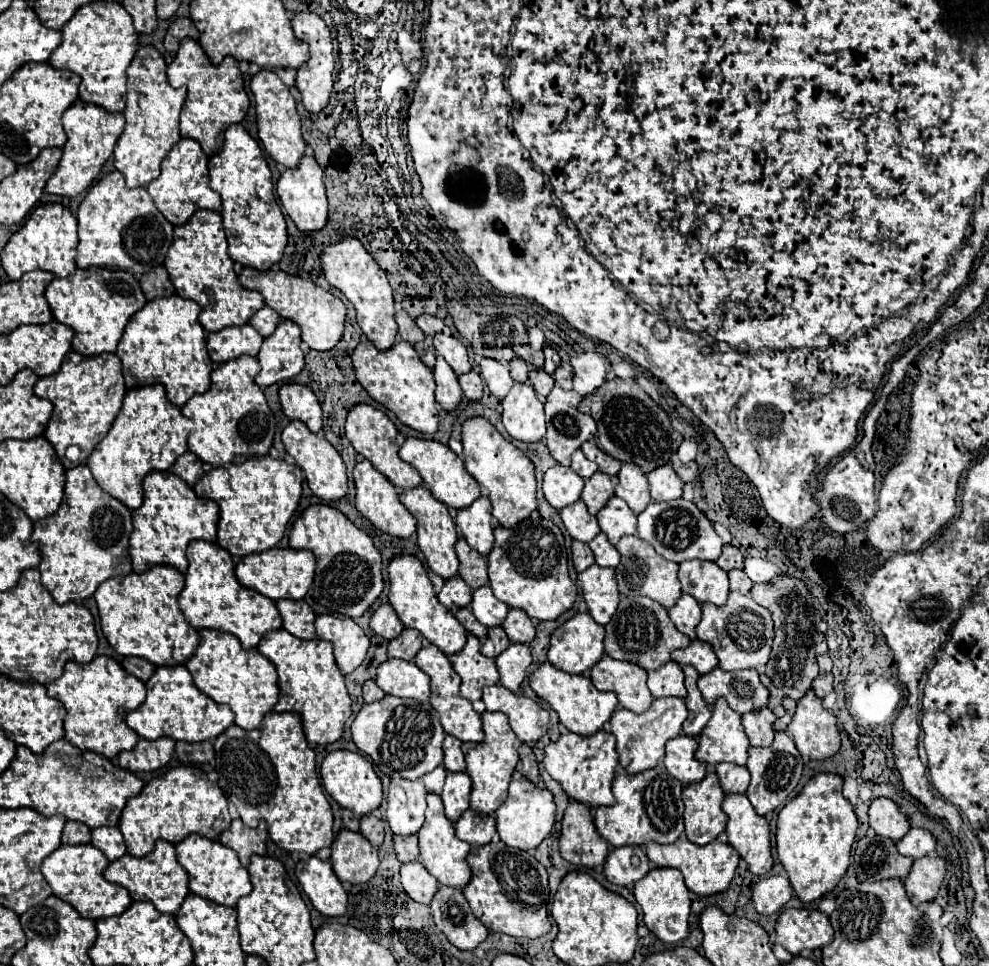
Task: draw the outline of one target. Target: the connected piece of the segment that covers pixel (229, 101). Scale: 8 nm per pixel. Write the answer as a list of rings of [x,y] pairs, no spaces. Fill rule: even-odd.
[[[185,37],[167,69],[167,77],[173,87],[187,87],[187,99],[181,111],[181,137],[195,139],[205,155],[215,155],[223,145],[225,129],[233,123],[241,123],[249,111],[249,95],[245,91],[237,59],[225,57],[223,63],[213,65],[201,45],[195,39]]]

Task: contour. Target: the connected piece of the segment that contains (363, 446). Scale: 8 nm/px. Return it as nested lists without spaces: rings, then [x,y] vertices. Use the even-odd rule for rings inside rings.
[[[359,403],[355,405],[345,421],[345,433],[347,439],[351,441],[351,445],[355,447],[357,453],[361,453],[367,461],[371,461],[371,465],[381,471],[383,475],[389,477],[389,481],[399,487],[399,489],[411,489],[421,485],[421,475],[409,465],[405,463],[397,451],[399,451],[399,443],[397,443],[397,427],[393,425],[393,421],[379,409],[375,409],[373,405],[367,403]]]

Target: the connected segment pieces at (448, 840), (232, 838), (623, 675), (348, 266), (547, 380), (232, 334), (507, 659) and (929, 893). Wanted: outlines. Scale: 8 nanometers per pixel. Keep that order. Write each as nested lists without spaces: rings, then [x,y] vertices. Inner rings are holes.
[[[427,793],[427,811],[425,811],[425,823],[419,829],[419,857],[425,865],[425,869],[441,883],[447,887],[465,887],[471,879],[471,871],[469,865],[465,863],[465,857],[471,849],[469,843],[461,841],[455,835],[455,827],[453,823],[445,817],[443,813],[443,801],[437,793]]]
[[[233,819],[229,829],[219,835],[219,841],[231,849],[237,851],[241,865],[249,865],[249,857],[253,853],[263,855],[265,853],[265,841],[267,841],[267,827],[265,821],[259,821],[259,827],[251,829],[241,819]]]
[[[605,655],[597,665],[593,665],[589,675],[599,691],[613,691],[623,709],[643,713],[653,701],[645,681],[647,671],[631,661],[617,661]]]
[[[351,235],[341,237],[337,243],[331,243],[323,249],[321,257],[323,275],[329,281],[331,287],[339,289],[355,307],[357,311],[357,323],[367,335],[369,341],[377,349],[389,349],[397,341],[397,323],[393,319],[393,289],[385,277],[385,271],[377,265],[377,261],[371,257],[371,253],[363,247],[363,243]]]
[[[531,367],[529,369],[529,381],[531,381],[533,389],[537,391],[537,395],[541,395],[541,397],[547,397],[549,391],[553,389],[553,385],[555,385],[553,377],[549,373],[545,373],[541,367]]]
[[[251,325],[225,327],[217,333],[207,333],[207,351],[215,363],[225,363],[239,355],[257,355],[263,337]]]
[[[511,643],[503,653],[495,657],[497,671],[501,675],[499,683],[511,691],[519,691],[525,671],[531,665],[531,651],[525,643]]]
[[[929,855],[913,861],[911,873],[903,879],[911,903],[919,905],[921,901],[933,899],[939,891],[941,881],[945,879],[945,873],[947,873],[947,861],[937,855]]]

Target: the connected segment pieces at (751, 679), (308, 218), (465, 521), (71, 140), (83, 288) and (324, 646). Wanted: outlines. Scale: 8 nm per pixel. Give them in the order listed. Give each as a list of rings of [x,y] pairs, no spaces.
[[[715,667],[713,671],[701,675],[697,685],[707,703],[715,703],[717,697],[725,697],[729,707],[743,715],[767,705],[769,691],[761,685],[757,675],[757,669],[725,671]]]
[[[313,155],[301,157],[297,169],[285,169],[277,181],[277,195],[287,211],[287,215],[293,219],[297,229],[301,231],[317,231],[325,227],[327,221],[327,197],[325,197],[325,185],[323,185],[323,169],[315,161]]]
[[[481,495],[469,507],[459,509],[455,523],[459,525],[465,541],[483,557],[493,549],[495,537],[493,537],[493,515],[489,497]]]
[[[77,99],[63,115],[63,127],[65,127],[67,143],[63,147],[63,157],[59,161],[59,167],[49,177],[45,191],[63,195],[63,197],[75,197],[93,183],[93,179],[99,175],[103,163],[113,153],[113,147],[115,147],[119,135],[123,133],[125,117],[123,117],[123,113],[109,113],[101,107],[95,107],[95,105],[89,105],[81,99]]]
[[[77,269],[69,277],[55,277],[45,289],[45,297],[53,317],[75,331],[73,351],[85,357],[113,353],[129,317],[147,303],[135,275],[119,269]]]
[[[277,629],[261,637],[257,651],[277,667],[279,701],[273,709],[299,713],[303,719],[303,733],[311,745],[337,741],[351,715],[351,697],[343,683],[343,673],[335,665],[333,645],[323,639],[297,639],[289,631]]]

